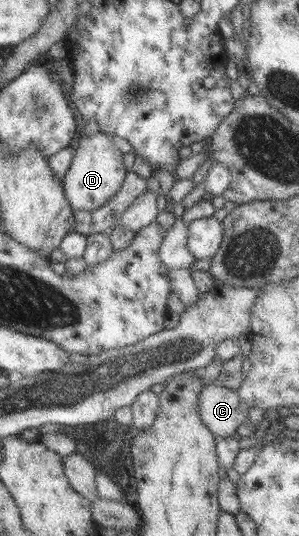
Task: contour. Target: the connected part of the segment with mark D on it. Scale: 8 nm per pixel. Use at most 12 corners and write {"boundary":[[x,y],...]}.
{"boundary":[[106,133],[81,138],[62,179],[73,211],[99,209],[128,172]]}

